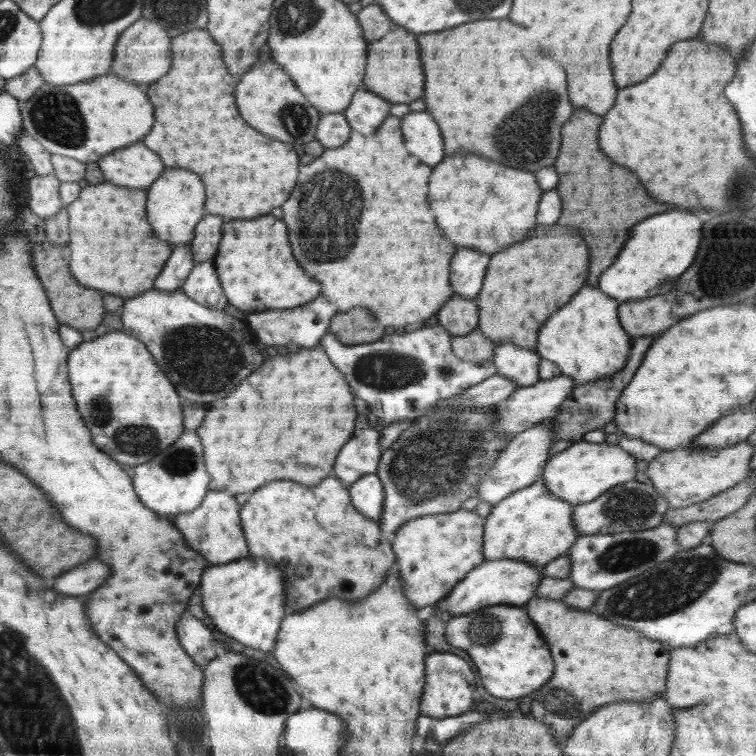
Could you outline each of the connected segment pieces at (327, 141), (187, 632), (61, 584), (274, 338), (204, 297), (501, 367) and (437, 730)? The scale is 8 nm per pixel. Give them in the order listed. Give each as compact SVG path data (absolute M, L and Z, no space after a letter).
M343 113L324 114L319 119L315 139L325 149L339 148L350 138L351 132L352 127Z
M187 610L176 621L175 634L186 654L194 660L194 664L204 668L210 660L218 656L218 648L214 646L214 636L198 617Z
M90 560L88 564L80 564L80 568L74 568L67 574L60 575L50 583L61 595L80 597L80 594L88 594L104 583L106 578L111 578L112 568L108 564L102 564L100 560Z
M318 296L314 302L304 304L298 308L288 310L267 310L266 312L258 312L258 314L250 314L250 328L256 332L256 336L260 338L260 342L268 344L268 342L294 342L306 348L312 348L319 344L322 337L328 333L328 326L336 314L340 311L336 303L329 301L325 296Z
M214 258L195 265L180 290L202 306L216 308L216 310L223 310L226 306L226 298L214 268Z
M500 343L491 359L497 372L512 379L520 387L539 381L538 366L542 360L536 350L522 348L512 343Z
M466 712L450 718L432 718L421 714L416 720L416 736L432 738L435 742L448 742L458 732L464 732L474 722L480 722L484 716L486 714L478 714L478 712Z

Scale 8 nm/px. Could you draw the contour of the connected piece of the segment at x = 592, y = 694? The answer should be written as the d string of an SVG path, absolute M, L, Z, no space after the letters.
M535 597L524 607L537 626L537 630L544 637L554 661L553 675L548 680L548 684L544 684L540 690L533 692L534 701L531 713L536 720L550 725L558 743L564 744L577 724L606 704L620 700L628 702L655 700L656 695L666 692L671 648L664 646L664 643L616 624L606 619L604 615L592 613L587 609L575 609L561 600Z

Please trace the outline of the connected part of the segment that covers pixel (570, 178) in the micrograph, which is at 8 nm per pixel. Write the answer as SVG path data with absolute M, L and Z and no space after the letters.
M574 108L570 119L563 125L561 132L561 148L558 159L553 167L558 173L558 189L562 201L562 214L558 220L558 225L562 227L572 227L578 230L584 242L587 243L590 254L594 258L590 260L590 276L588 276L588 286L598 286L600 274L616 260L618 253L622 250L624 243L628 240L633 228L642 218L648 218L656 212L666 212L672 206L664 202L652 200L650 194L640 186L636 174L630 168L618 166L612 160L605 156L598 144L599 128L603 124L603 118L589 112L586 108Z

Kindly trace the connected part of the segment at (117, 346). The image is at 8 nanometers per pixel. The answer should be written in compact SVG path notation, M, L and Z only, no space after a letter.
M124 330L112 331L102 337L97 336L92 341L82 341L70 352L67 368L72 372L72 388L76 388L74 396L76 404L80 404L78 412L84 412L82 416L84 420L88 420L88 428L92 428L96 444L100 444L100 448L104 448L108 456L112 456L124 467L135 467L152 460L180 437L184 431L183 406L180 404L184 404L184 401L180 400L166 374L160 372L143 342Z

